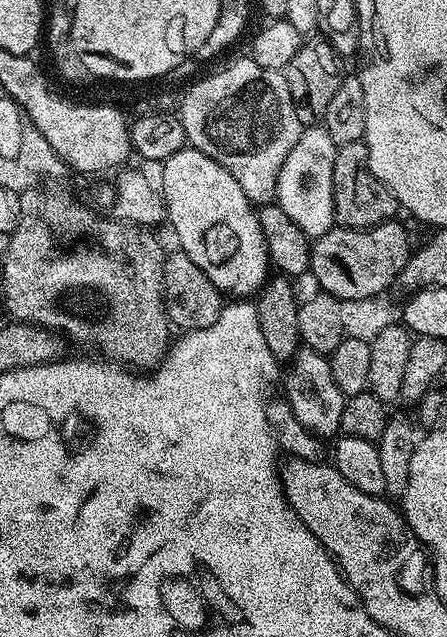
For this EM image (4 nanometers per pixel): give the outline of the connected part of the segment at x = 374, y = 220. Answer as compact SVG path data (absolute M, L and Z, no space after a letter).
M365 142L344 143L338 147L336 161L332 165L332 189L334 190L334 222L339 227L375 227L389 223L400 211L397 197L372 173L368 165L368 149Z

